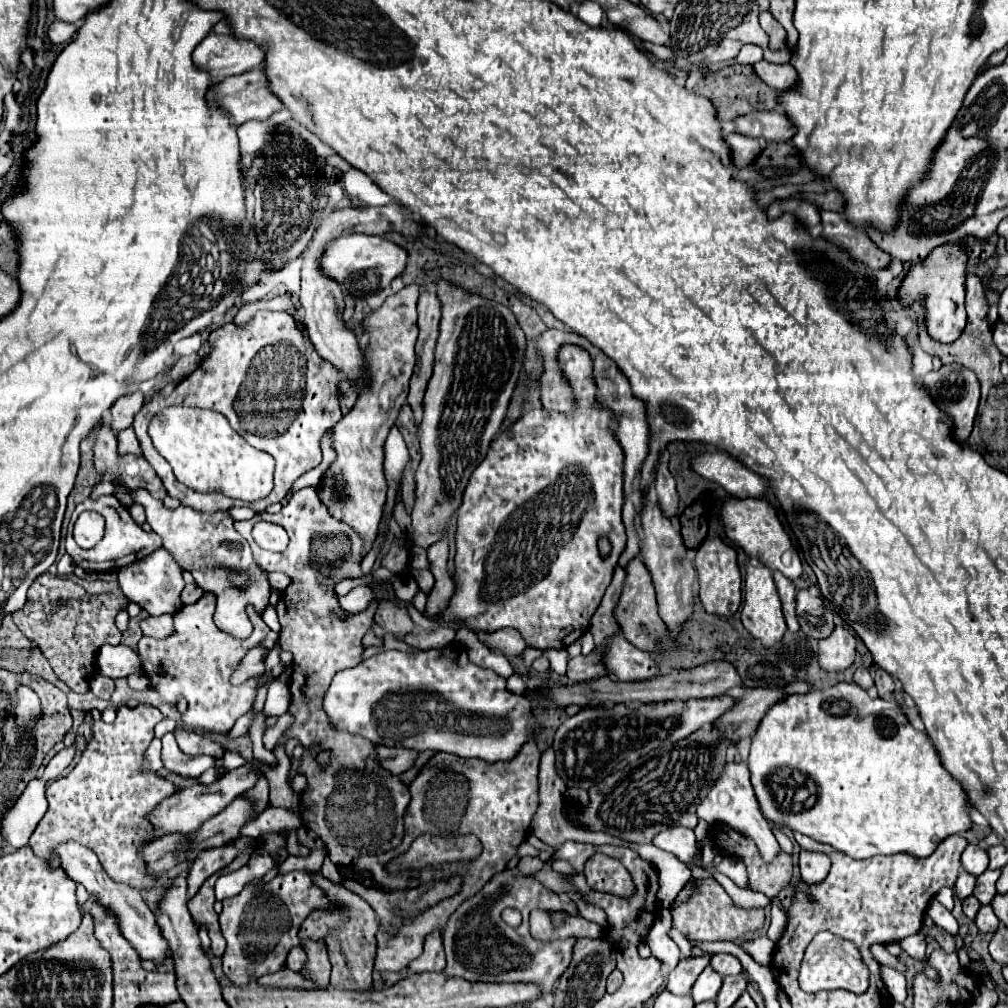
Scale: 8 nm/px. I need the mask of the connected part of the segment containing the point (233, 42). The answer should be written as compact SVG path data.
M211 33L195 47L193 65L207 71L213 79L223 81L225 77L263 67L263 49L233 35Z

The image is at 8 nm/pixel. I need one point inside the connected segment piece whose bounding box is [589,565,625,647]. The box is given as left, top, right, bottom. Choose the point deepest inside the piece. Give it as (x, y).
(602, 623)

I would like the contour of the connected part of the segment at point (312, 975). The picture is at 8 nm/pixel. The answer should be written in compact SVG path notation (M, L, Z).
M301 939L301 947L307 953L307 961L301 969L301 977L313 981L317 985L317 989L327 989L329 987L329 973L331 973L327 943L323 939L319 939L319 941Z

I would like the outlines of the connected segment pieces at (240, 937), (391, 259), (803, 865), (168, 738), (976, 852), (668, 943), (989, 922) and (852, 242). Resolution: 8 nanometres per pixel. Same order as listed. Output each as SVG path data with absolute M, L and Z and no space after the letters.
M305 871L277 875L269 883L247 883L247 887L239 895L223 901L223 911L219 915L221 931L227 939L227 949L223 955L225 975L235 985L249 985L261 975L285 967L289 949L299 943L297 929L301 927L309 911L327 905L327 897L317 885L311 883L309 873Z
M355 233L355 235L343 235L343 237L335 239L327 247L327 251L321 259L321 267L323 267L325 275L331 275L335 281L345 285L351 295L369 297L373 293L379 293L381 289L389 287L389 283L405 271L407 257L409 257L407 251L393 241L387 241L377 235Z
M803 851L799 853L799 869L801 869L801 879L805 885L815 885L821 883L827 873L829 873L829 859L823 853L811 853L811 851Z
M171 731L167 735L163 735L163 763L167 769L173 769L179 775L185 777L199 777L203 771L207 771L209 767L215 767L215 757L211 755L185 755L183 751L179 751L177 739L175 739L177 731Z
M967 845L965 847L965 851L961 855L961 865L967 873L979 877L987 869L987 863L989 863L989 859L987 859L985 849L981 849L979 845Z
M661 909L657 919L655 919L655 925L651 927L649 931L649 937L647 937L647 945L651 949L651 953L661 959L661 970L666 978L667 975L675 968L675 965L679 963L681 959L681 953L679 953L679 947L677 943L669 937L669 931L671 931L671 911L669 909Z
M985 905L985 907L979 909L979 913L977 913L977 917L975 917L975 925L977 925L981 931L991 931L991 933L999 927L999 919L995 917L991 905Z
M819 211L821 225L823 225L823 239L829 239L831 243L843 247L851 259L865 263L871 269L885 269L889 263L889 255L881 251L863 231L855 229L851 223L847 223L839 213L835 211Z

